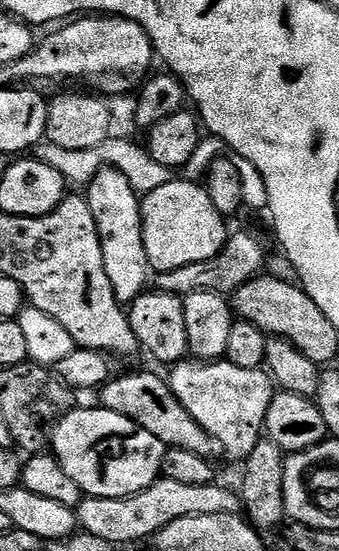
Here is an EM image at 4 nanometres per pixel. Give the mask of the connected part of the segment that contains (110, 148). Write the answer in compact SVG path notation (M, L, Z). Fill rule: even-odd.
M110 137L94 149L62 149L58 145L45 141L35 148L34 155L35 158L42 159L54 169L58 169L58 173L62 173L62 177L69 184L77 183L80 186L77 188L80 189L87 188L92 178L105 169L122 173L122 177L130 181L130 185L137 193L147 193L158 189L174 177L173 168L158 165L158 161L154 161L154 157L148 152L147 146L140 144L139 147L128 139L116 138Z

